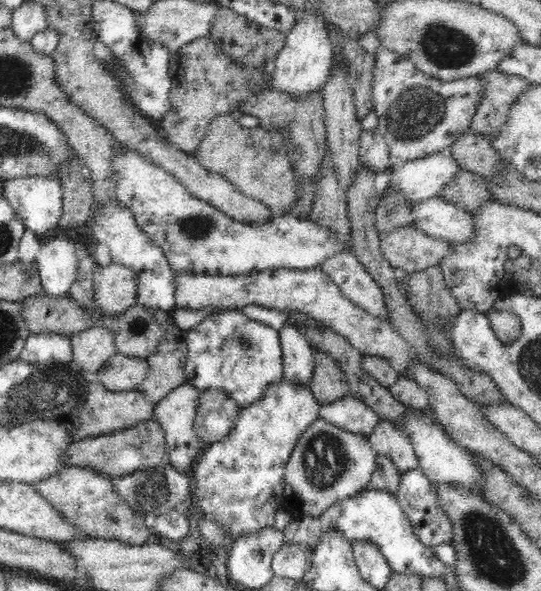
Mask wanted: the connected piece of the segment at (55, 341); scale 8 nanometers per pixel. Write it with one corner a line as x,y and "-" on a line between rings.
61,333
30,334
19,359
34,365
69,362
72,360
71,339

